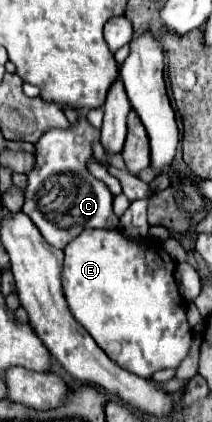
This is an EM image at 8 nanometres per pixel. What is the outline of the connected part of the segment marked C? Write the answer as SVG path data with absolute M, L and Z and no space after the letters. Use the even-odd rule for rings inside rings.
M80 117L70 129L46 131L36 143L36 167L28 173L22 211L56 249L64 249L84 229L118 229L110 189L86 169L86 163L92 161L92 141L98 139L100 131L94 129L86 117Z

